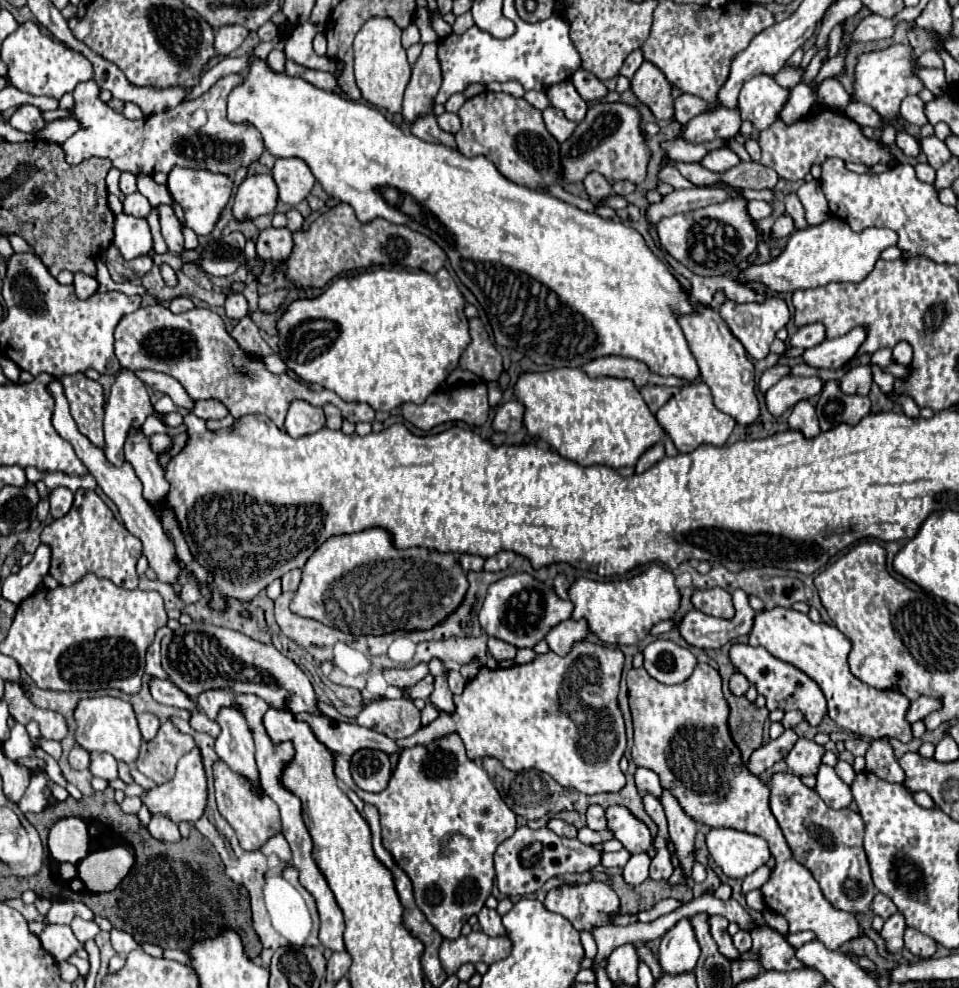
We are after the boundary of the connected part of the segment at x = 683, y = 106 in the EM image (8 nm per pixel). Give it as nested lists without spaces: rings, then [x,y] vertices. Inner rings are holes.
[[[681,95],[675,99],[675,119],[681,123],[681,125],[687,125],[693,117],[697,117],[699,113],[703,113],[709,105],[695,97],[695,95]]]

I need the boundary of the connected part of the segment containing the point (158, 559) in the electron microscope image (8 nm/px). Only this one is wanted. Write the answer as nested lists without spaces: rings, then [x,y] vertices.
[[[53,381],[53,383],[49,385],[49,389],[51,389],[53,397],[55,397],[53,427],[57,429],[57,433],[59,433],[63,439],[67,439],[67,441],[73,445],[77,457],[85,463],[85,467],[89,469],[89,473],[97,479],[97,483],[99,483],[99,487],[103,489],[103,493],[119,507],[119,513],[121,513],[121,519],[123,519],[127,531],[129,531],[131,535],[135,535],[135,537],[143,543],[143,553],[145,553],[145,557],[149,559],[149,567],[157,573],[157,579],[159,579],[161,583],[169,583],[169,585],[175,589],[175,593],[179,595],[179,593],[181,593],[179,577],[181,577],[181,573],[183,573],[183,567],[179,565],[175,547],[167,541],[167,535],[163,533],[163,527],[159,525],[159,519],[155,517],[151,505],[143,499],[143,493],[141,493],[143,487],[139,485],[139,477],[135,475],[135,471],[131,469],[131,465],[129,465],[127,461],[125,461],[121,467],[111,465],[111,463],[107,461],[105,453],[103,453],[101,449],[97,449],[95,445],[91,445],[91,441],[87,441],[87,437],[83,437],[83,435],[75,429],[75,421],[73,421],[73,417],[71,417],[71,413],[69,413],[69,405],[67,405],[67,399],[65,399],[65,395],[63,395],[63,387],[61,387],[57,381]]]

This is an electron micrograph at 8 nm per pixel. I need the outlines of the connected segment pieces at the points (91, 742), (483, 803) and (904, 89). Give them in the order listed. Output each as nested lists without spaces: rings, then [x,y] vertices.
[[[95,697],[95,699],[83,699],[79,701],[75,709],[75,721],[77,721],[77,741],[87,751],[97,753],[111,753],[117,761],[135,763],[143,737],[137,727],[135,711],[131,703],[115,699],[115,697]]]
[[[449,733],[429,745],[405,749],[383,793],[359,793],[359,789],[355,789],[355,793],[377,807],[381,815],[381,843],[393,855],[395,863],[409,875],[415,891],[415,903],[421,913],[443,937],[459,937],[469,915],[479,913],[485,899],[491,895],[495,879],[493,853],[497,845],[509,839],[517,829],[515,813],[507,809],[493,781],[487,777],[487,771],[465,755],[461,737],[457,733]]]
[[[891,45],[887,49],[879,51],[869,51],[857,57],[857,67],[855,67],[855,83],[853,83],[853,93],[851,101],[865,103],[873,107],[885,121],[897,119],[899,105],[907,95],[917,95],[921,89],[925,89],[923,81],[915,75],[915,59],[913,59],[913,47],[909,45]]]

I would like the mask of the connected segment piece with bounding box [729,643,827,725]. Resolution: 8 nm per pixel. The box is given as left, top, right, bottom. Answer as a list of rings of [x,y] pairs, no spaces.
[[[739,643],[733,645],[729,657],[731,657],[731,663],[737,667],[737,671],[741,671],[757,687],[757,691],[767,697],[769,711],[773,711],[773,709],[781,709],[781,711],[799,709],[811,725],[821,723],[821,717],[827,713],[827,701],[825,701],[819,685],[815,685],[803,671],[771,657],[765,649],[751,647],[751,645],[739,645]]]

